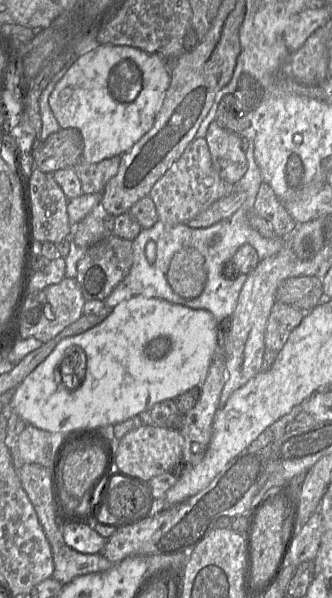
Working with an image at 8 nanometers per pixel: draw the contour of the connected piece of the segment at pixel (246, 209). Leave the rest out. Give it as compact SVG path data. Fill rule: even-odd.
M248 127L241 133L242 146L246 151L248 169L235 185L237 191L246 195L241 207L229 218L208 228L190 228L186 224L166 226L158 220L151 228L141 229L132 241L133 264L125 279L105 299L107 308L113 309L122 301L135 296L161 299L192 310L205 310L214 319L225 325L233 315L239 294L246 280L242 273L236 273L231 267L231 260L237 250L244 244L251 245L258 254L259 260L274 256L285 245L285 240L277 237L264 237L253 229L248 214L253 210L255 198L262 183L262 177L254 158L254 132ZM149 242L156 244L156 256L153 263L146 257L146 246Z

